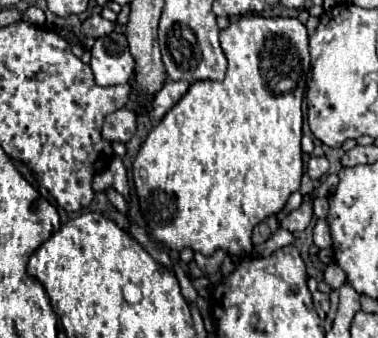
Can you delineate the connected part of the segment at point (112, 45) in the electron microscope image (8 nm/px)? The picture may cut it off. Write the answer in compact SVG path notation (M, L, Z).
M120 32L102 36L92 46L90 60L98 86L128 84L134 74L134 58L128 52L128 42Z

